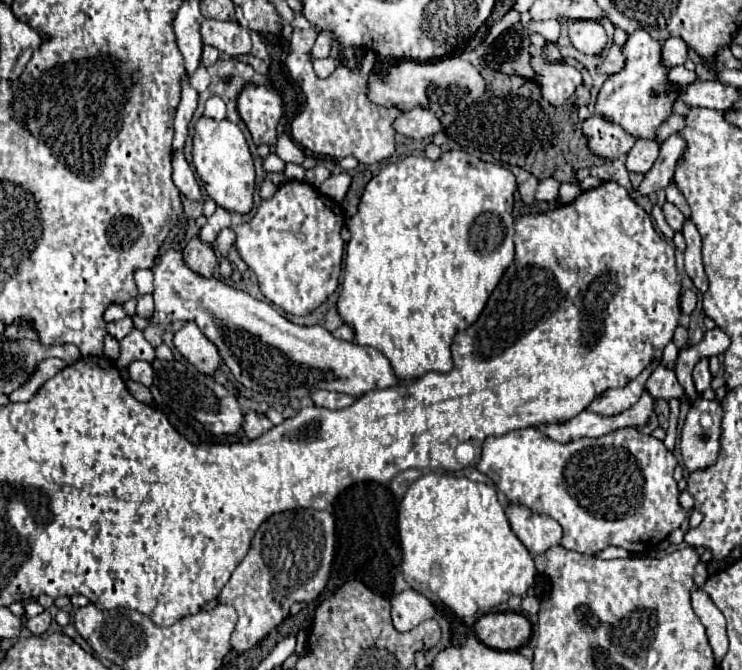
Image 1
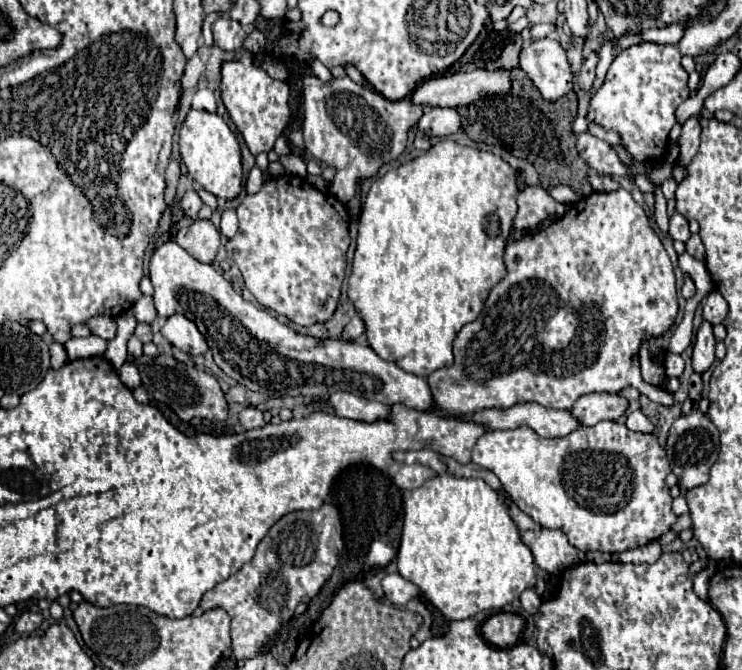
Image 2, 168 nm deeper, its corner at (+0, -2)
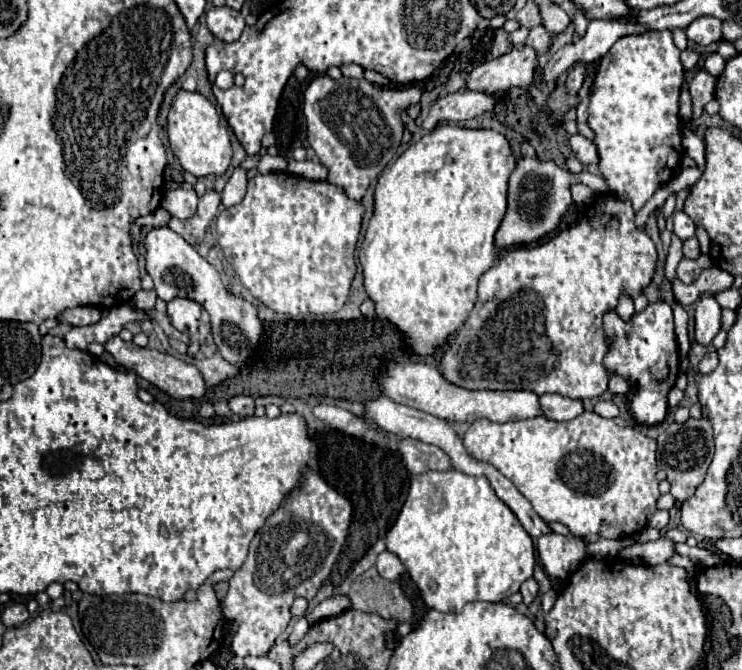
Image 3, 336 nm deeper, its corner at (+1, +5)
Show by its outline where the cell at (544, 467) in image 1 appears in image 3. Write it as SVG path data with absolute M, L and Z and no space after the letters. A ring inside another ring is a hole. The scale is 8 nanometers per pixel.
M583 412L569 422L555 422L537 416L497 424L479 418L465 432L463 444L473 458L495 466L507 476L545 522L561 522L573 536L583 538L589 544L603 538L621 540L639 534L637 530L641 530L649 522L647 518L657 510L657 500L661 496L659 480L655 478L657 442L645 436L639 428L627 424L623 418L603 418L595 412Z

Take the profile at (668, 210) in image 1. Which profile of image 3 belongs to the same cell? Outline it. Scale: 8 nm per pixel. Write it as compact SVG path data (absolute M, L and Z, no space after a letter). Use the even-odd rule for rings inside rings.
M683 210L673 214L673 232L675 232L681 240L687 240L687 238L695 236L695 224L693 224L693 220L691 220Z

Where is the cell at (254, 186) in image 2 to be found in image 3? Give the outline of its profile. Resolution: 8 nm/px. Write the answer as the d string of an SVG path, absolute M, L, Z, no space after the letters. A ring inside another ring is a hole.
M235 168L233 176L229 178L223 194L221 194L221 204L225 208L231 208L233 204L239 204L241 198L245 196L247 188L247 170L245 168Z

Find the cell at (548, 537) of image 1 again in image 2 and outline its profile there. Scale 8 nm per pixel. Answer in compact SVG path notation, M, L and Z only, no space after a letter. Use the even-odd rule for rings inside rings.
M556 529L524 531L522 541L532 549L536 565L548 573L562 573L586 561L586 553L570 545L566 535Z

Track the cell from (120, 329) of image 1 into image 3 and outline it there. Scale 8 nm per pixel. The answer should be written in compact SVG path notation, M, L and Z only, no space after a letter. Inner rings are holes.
M85 306L85 308L71 308L65 310L59 320L71 326L89 326L89 324L97 324L103 318L103 312L99 308L93 306Z

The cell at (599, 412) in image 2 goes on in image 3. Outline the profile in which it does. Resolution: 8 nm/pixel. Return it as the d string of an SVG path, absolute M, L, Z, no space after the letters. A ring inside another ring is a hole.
M543 394L541 406L545 410L545 418L557 420L557 422L573 420L573 418L581 416L581 412L585 412L585 406L581 400L567 398L561 394Z

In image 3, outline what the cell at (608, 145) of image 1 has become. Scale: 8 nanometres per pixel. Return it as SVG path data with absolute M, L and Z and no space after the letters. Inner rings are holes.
M575 134L575 136L571 136L569 144L571 144L577 160L579 160L583 166L587 166L587 164L597 164L597 146L593 144L593 140L589 140L589 138L581 136L581 134Z

